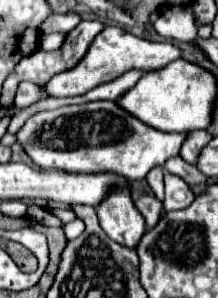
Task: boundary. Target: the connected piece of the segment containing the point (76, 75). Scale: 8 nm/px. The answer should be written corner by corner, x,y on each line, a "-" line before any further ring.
106,26
104,32
100,32
88,54
80,60
78,66
74,66
68,72
56,74
48,86
46,92
52,94
54,98
62,98
62,96
78,96
78,94
86,94
88,90
104,84
104,82
112,82
118,76
122,76
128,70
142,70
142,72
152,72
152,70
160,70
164,66
168,66
170,62
174,62
176,58
182,56
182,50
176,48
172,42
152,42
152,40
144,40
138,38
126,30
122,30
120,26

